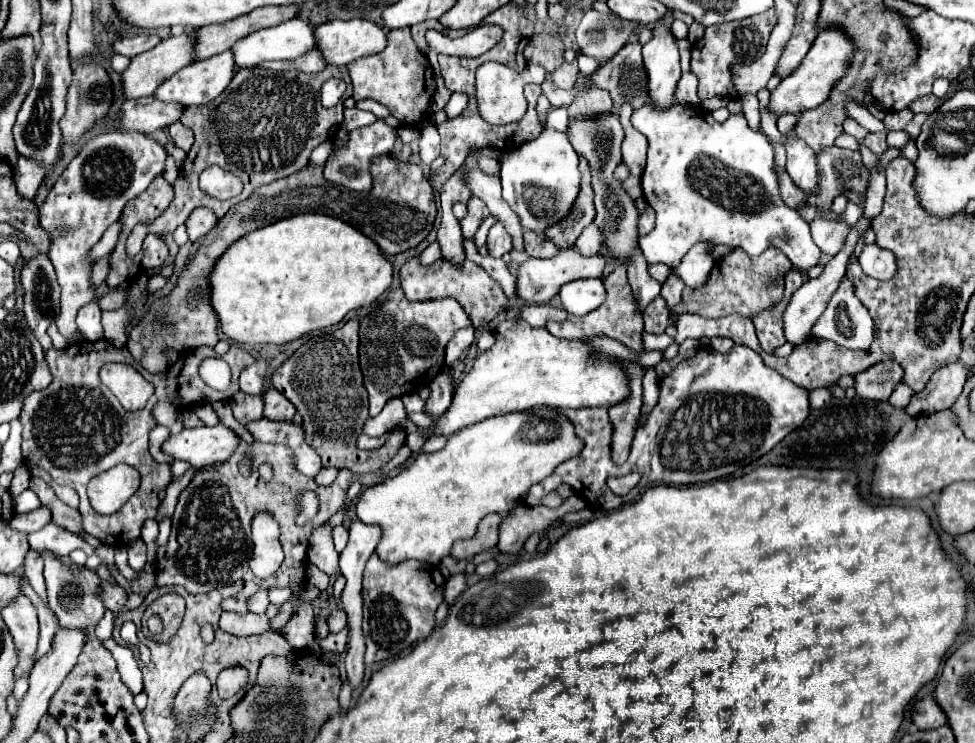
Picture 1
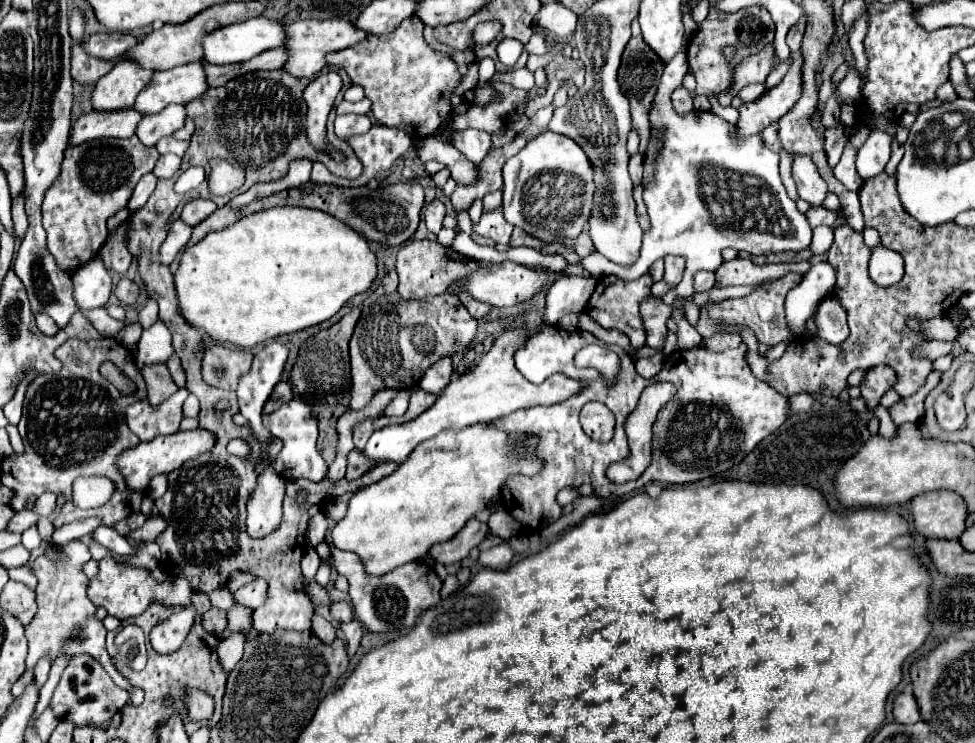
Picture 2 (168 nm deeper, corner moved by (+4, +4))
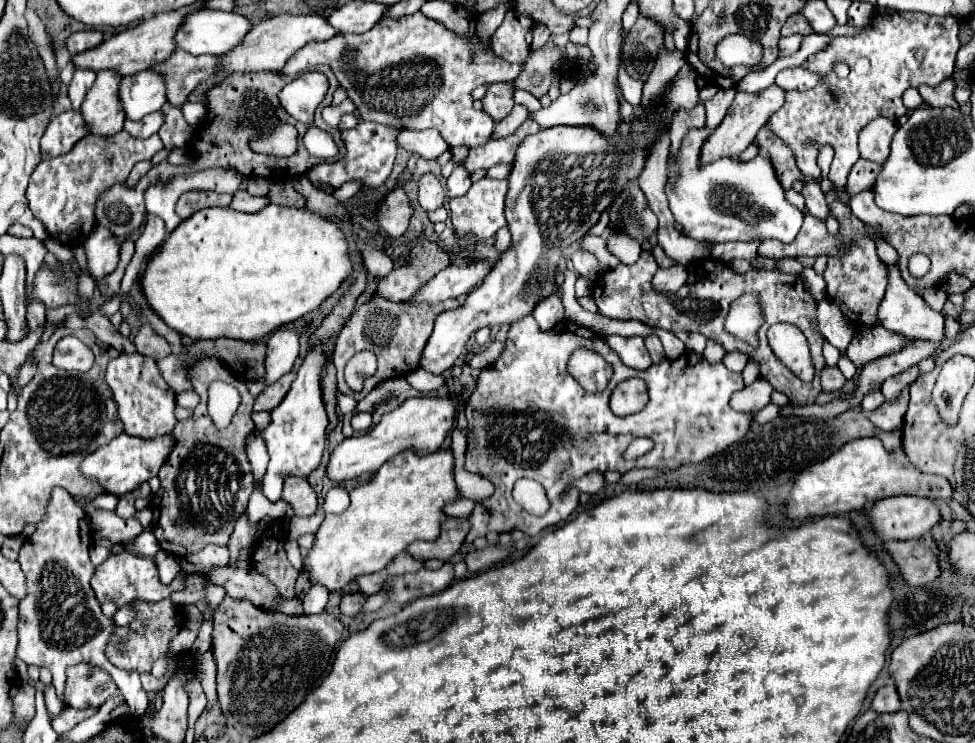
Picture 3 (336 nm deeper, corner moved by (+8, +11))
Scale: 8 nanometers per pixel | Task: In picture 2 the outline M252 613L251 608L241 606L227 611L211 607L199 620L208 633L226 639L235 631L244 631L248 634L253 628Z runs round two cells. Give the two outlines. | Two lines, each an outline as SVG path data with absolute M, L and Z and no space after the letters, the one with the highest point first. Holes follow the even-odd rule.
M234 607L227 610L228 628L222 633L221 639L226 639L235 631L244 631L246 634L253 628L253 610L247 607Z
M211 607L199 620L208 633L219 638L228 628L227 611L220 610L220 608Z

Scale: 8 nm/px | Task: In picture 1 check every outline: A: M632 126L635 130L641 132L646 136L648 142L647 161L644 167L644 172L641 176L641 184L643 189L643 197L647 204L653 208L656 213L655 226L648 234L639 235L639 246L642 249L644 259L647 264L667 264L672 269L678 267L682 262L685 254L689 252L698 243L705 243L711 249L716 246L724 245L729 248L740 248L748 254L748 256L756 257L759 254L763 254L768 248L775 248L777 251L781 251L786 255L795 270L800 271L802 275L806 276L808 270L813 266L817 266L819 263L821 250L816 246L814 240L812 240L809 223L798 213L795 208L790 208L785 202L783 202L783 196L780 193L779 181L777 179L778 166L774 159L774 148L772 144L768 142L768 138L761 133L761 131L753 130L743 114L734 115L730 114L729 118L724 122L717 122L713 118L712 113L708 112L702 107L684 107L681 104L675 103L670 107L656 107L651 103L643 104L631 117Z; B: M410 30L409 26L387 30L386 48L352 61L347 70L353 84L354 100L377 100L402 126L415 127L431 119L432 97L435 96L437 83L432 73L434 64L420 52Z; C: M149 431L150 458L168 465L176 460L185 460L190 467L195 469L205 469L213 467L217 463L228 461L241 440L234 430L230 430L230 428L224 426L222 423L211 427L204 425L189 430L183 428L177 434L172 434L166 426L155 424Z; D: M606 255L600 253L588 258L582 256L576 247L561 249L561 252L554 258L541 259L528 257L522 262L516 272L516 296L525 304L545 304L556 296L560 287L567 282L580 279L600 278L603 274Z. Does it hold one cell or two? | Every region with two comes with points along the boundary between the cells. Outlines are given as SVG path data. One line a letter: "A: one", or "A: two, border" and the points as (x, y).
A: one
B: one
C: two, border (170, 432), (161, 444), (161, 450), (173, 460)
D: one

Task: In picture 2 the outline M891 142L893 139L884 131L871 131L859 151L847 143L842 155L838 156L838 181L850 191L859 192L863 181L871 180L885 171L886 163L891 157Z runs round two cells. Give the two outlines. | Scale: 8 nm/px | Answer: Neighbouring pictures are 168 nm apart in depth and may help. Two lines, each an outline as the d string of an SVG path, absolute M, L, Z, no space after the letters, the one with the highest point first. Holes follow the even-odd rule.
M871 131L863 146L857 151L855 165L863 181L871 180L885 171L891 157L893 139L884 131Z
M847 143L842 155L838 156L838 181L848 188L850 191L859 192L863 185L863 180L860 178L855 165L857 151Z

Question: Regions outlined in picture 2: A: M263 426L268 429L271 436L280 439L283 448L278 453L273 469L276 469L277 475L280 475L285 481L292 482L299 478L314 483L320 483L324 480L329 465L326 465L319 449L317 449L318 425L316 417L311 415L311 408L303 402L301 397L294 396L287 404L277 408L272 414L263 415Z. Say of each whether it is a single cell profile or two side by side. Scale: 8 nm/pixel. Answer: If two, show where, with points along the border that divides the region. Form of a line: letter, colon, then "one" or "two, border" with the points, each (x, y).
A: one

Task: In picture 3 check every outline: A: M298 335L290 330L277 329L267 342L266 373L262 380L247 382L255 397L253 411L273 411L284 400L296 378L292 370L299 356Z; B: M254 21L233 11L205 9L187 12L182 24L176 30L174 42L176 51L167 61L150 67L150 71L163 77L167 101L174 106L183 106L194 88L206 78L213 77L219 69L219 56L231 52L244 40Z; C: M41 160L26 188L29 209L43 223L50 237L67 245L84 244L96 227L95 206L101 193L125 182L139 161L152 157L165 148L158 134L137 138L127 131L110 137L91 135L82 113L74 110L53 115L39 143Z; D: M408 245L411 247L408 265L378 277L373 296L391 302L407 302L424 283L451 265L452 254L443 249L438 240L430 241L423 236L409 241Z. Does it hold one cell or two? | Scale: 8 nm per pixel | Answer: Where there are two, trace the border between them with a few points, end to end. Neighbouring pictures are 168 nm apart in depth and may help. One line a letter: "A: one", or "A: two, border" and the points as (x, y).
A: two, border (290, 369), (268, 384), (256, 397)
B: two, border (177, 48), (197, 55), (214, 54), (218, 56)
C: two, border (88, 134), (83, 136), (65, 153), (41, 160)
D: one

